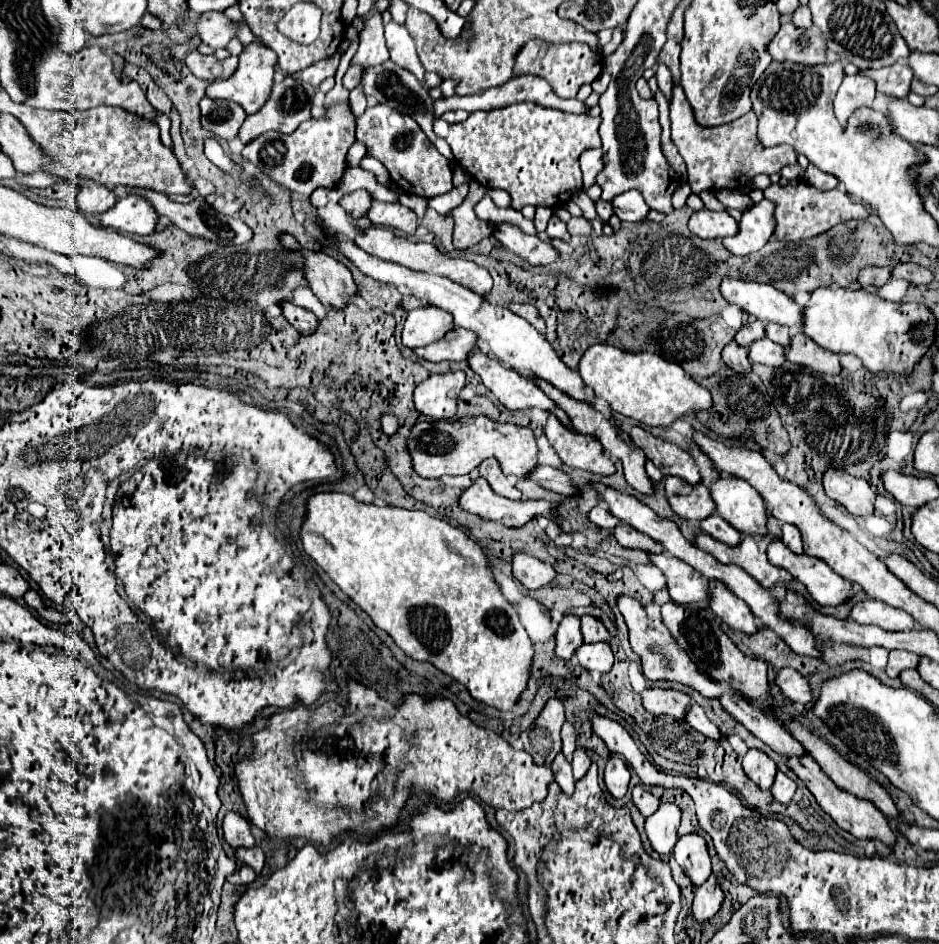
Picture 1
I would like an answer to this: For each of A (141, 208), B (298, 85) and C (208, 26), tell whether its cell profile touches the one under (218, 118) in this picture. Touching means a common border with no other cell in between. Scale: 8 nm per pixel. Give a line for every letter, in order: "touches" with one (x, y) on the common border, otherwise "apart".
A: apart
B: touches (241, 125)
C: apart

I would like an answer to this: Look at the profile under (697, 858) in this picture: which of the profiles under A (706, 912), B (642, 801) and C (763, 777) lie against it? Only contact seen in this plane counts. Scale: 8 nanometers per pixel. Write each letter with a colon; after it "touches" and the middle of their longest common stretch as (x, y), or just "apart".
A: touches (705, 881)
B: apart
C: apart

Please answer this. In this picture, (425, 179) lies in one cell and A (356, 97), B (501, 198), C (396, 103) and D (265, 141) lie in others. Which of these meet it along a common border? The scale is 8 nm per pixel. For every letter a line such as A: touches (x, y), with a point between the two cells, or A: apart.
A: touches (363, 112)
B: apart
C: touches (418, 125)
D: touches (355, 128)

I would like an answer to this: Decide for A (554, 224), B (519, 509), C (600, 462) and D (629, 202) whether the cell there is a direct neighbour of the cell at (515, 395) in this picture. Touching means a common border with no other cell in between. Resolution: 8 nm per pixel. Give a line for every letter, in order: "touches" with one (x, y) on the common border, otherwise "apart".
A: apart
B: apart
C: touches (560, 420)
D: apart

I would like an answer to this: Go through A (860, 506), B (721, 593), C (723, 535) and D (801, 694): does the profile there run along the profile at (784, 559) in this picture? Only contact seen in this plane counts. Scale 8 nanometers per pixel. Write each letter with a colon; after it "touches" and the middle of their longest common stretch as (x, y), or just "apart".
A: apart
B: apart
C: apart
D: apart

